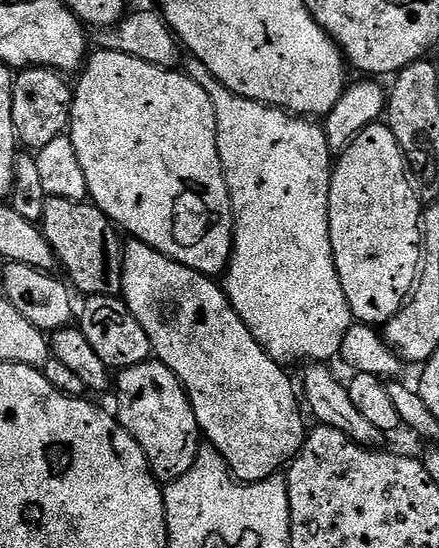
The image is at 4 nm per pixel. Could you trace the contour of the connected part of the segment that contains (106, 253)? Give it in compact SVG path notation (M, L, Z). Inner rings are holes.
M48 198L41 229L53 248L61 270L63 266L62 273L76 291L79 289L83 296L96 294L113 298L122 295L125 242L115 223L104 216L98 206L87 200L74 202L64 198Z

